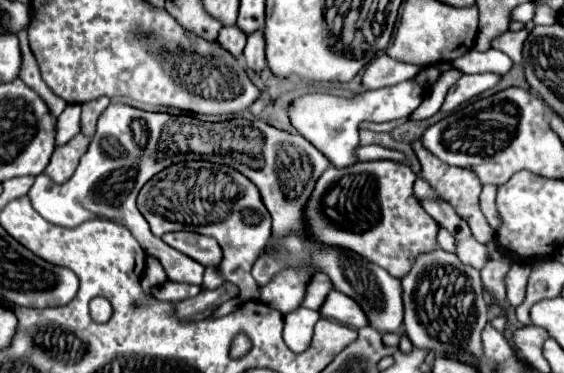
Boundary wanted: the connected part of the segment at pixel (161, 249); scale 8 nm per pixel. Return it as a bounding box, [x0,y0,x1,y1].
[28,104,402,334]

